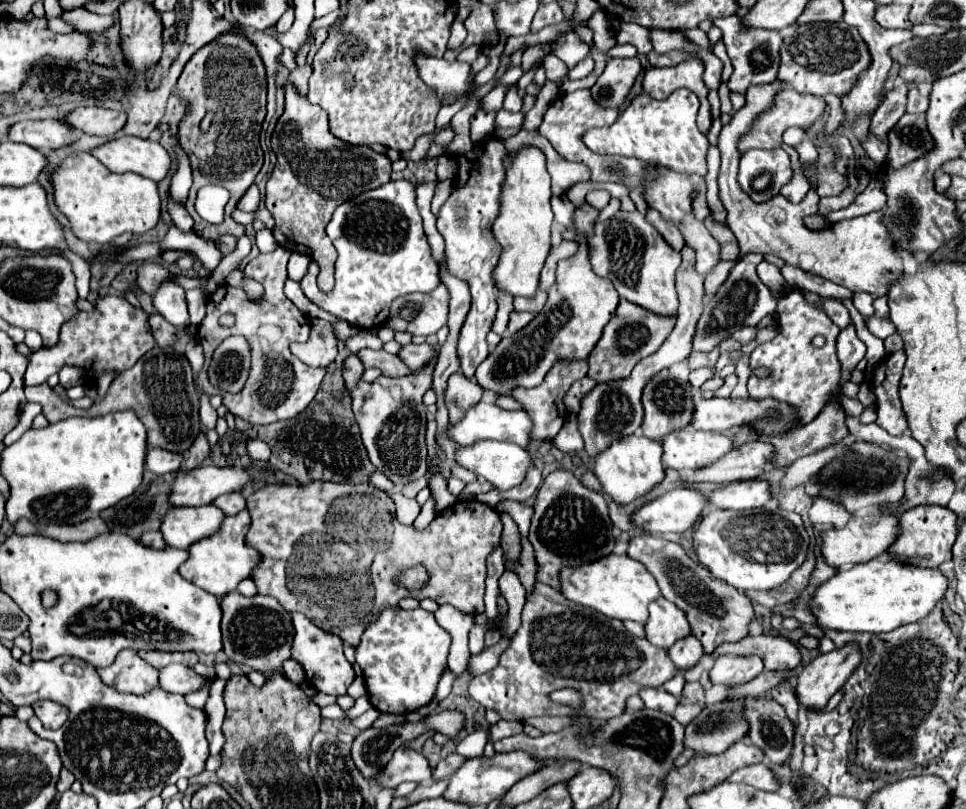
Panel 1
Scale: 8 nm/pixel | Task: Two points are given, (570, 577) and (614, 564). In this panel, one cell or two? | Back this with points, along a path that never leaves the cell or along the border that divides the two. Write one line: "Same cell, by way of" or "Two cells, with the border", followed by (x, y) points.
Same cell, by way of (606, 571)

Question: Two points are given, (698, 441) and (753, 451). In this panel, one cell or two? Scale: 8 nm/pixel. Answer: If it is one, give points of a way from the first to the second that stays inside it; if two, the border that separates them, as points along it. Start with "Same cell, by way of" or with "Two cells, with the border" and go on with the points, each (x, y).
Two cells, with the border (681, 473), (692, 473), (700, 468), (712, 465), (714, 462), (717, 462), (717, 459), (723, 458), (733, 449)

